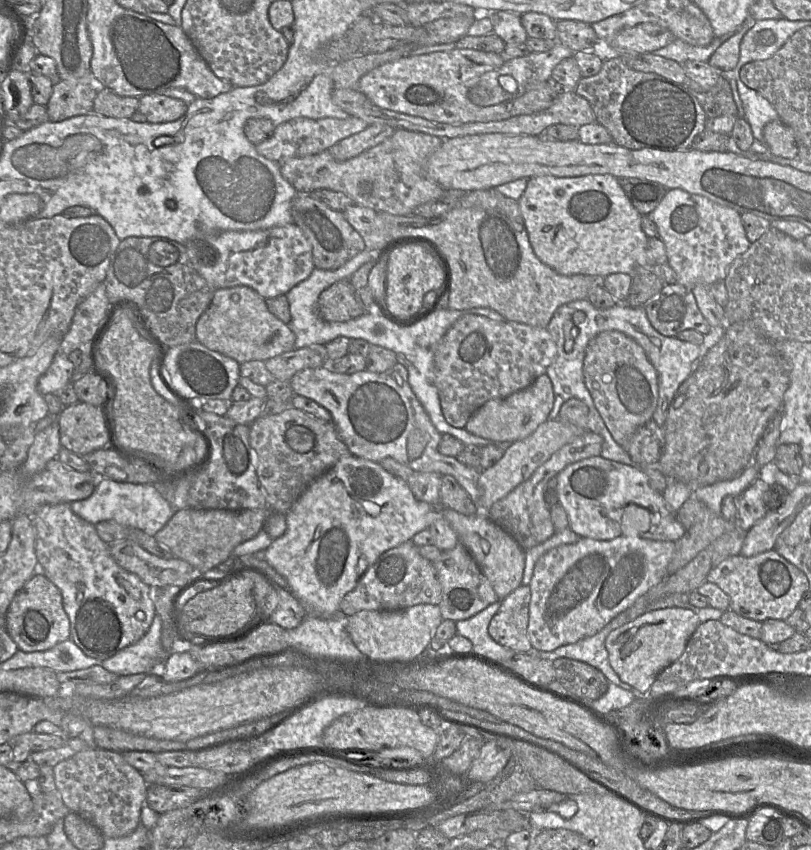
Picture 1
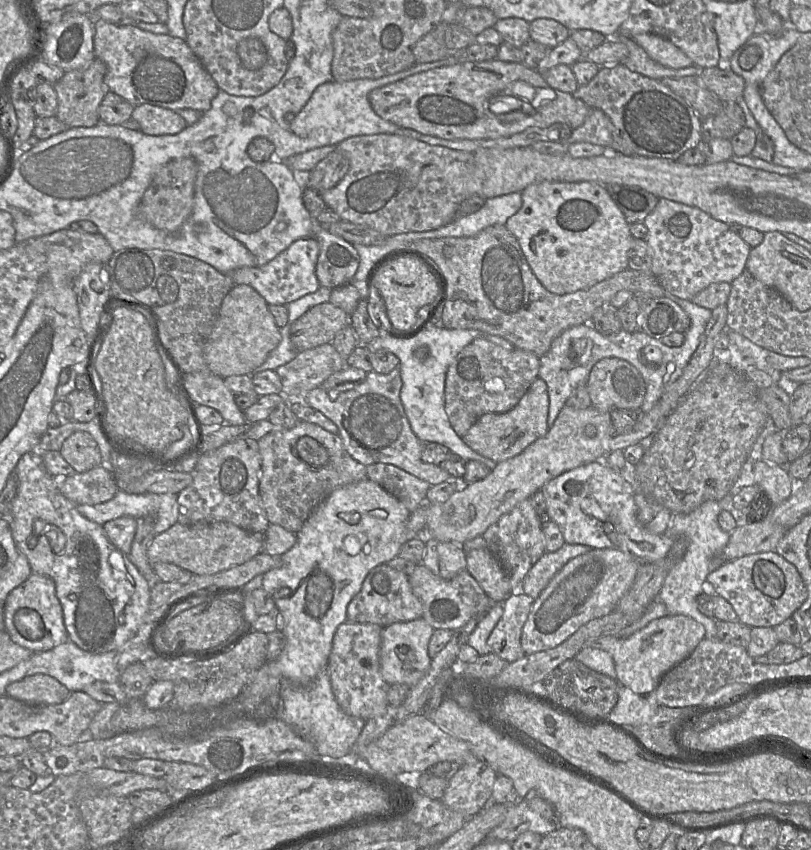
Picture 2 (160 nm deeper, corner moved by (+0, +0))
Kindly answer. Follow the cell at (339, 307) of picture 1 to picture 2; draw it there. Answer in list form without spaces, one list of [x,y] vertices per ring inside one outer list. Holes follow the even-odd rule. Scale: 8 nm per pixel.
[[[330,302],[313,306],[290,327],[290,340],[296,353],[331,343],[335,335],[350,325],[350,316]]]

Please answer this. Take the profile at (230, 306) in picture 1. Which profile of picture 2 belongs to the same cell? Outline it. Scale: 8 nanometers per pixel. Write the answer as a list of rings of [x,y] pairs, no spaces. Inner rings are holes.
[[[240,284],[223,299],[216,323],[204,344],[203,355],[210,371],[217,376],[252,375],[280,341],[280,329],[265,299],[251,286]]]

